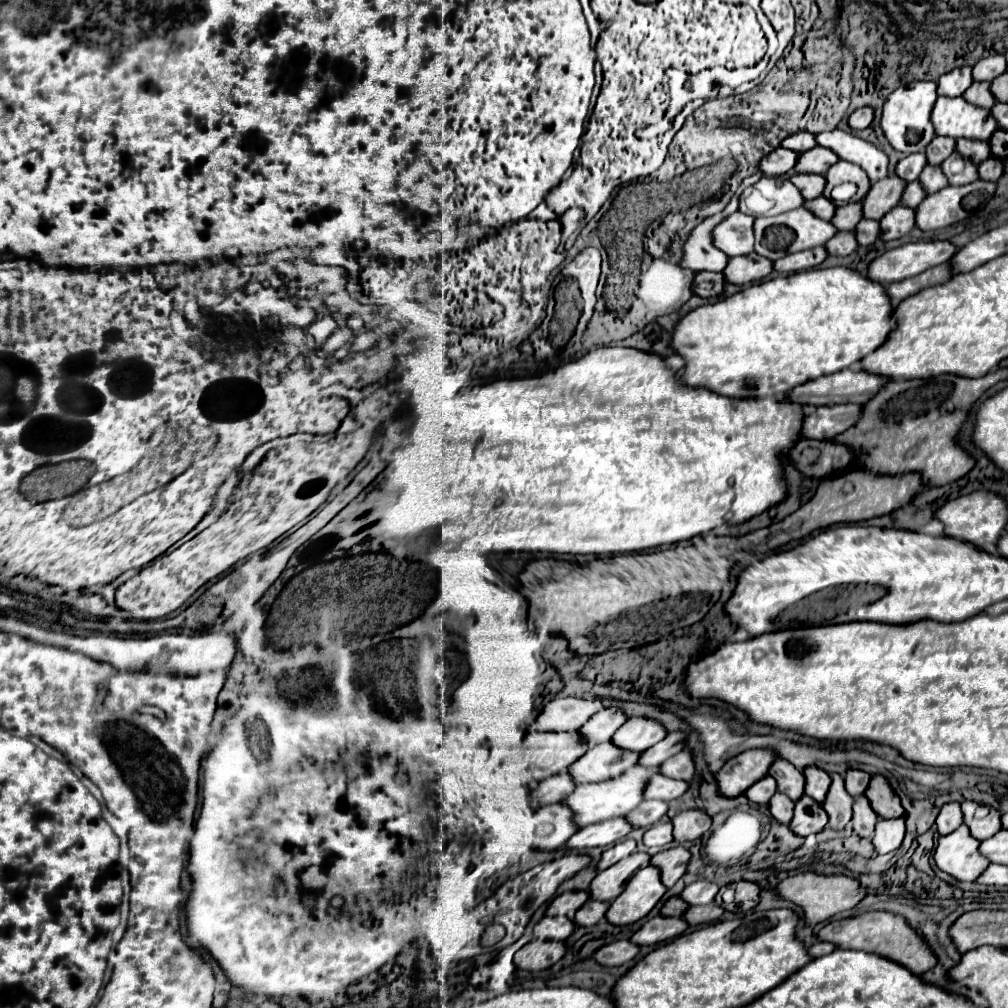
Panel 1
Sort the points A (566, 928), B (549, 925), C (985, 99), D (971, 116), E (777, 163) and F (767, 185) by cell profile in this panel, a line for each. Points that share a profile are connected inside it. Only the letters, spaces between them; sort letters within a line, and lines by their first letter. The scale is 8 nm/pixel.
A B
C
D
E
F

